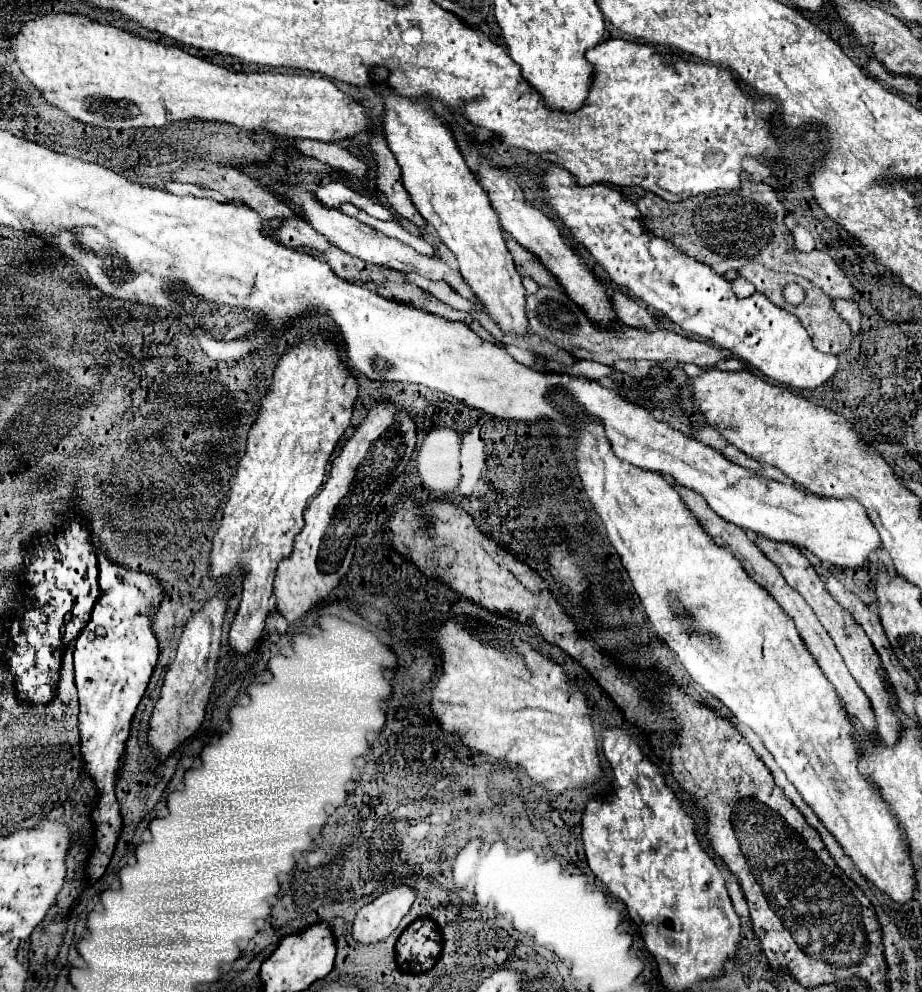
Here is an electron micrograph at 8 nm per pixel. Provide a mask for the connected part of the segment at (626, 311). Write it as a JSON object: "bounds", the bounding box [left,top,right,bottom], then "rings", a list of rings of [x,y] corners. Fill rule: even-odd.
{"bounds":[611,290,655,330],"rings":[[[615,290],[611,296],[611,304],[619,322],[633,326],[633,328],[645,328],[645,330],[655,328],[651,314],[645,308],[641,308],[635,300],[631,300],[631,296],[627,296],[625,292]]]}

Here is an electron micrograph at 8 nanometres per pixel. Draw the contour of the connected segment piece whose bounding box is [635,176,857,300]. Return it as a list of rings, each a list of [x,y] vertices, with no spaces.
[[[743,176],[743,188],[739,192],[703,194],[685,200],[685,204],[669,204],[663,198],[645,192],[641,198],[637,198],[635,206],[641,212],[643,226],[651,234],[675,244],[681,252],[705,262],[719,274],[735,270],[747,262],[759,262],[775,272],[801,274],[831,298],[853,300],[857,294],[845,272],[829,254],[821,250],[803,254],[791,248],[791,236],[785,232],[783,222],[785,208],[779,202],[775,188],[769,184],[751,182],[747,176]]]

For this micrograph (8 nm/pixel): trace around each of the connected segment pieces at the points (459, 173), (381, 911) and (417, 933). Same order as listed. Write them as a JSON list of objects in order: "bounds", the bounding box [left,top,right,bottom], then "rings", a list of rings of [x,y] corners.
[{"bounds":[375,84,529,336],"rings":[[[383,84],[375,90],[385,98],[385,138],[403,172],[403,186],[409,192],[419,214],[435,228],[443,244],[457,256],[461,276],[481,300],[485,312],[503,330],[503,334],[525,336],[529,332],[525,314],[525,288],[515,270],[511,254],[501,236],[497,212],[489,204],[487,192],[467,168],[451,132],[429,110],[423,100],[395,96]]]},{"bounds":[353,886,415,944],"rings":[[[393,886],[371,904],[357,912],[353,922],[353,938],[359,944],[377,944],[389,938],[409,912],[415,894],[409,886]]]},{"bounds":[397,918,441,974],"rings":[[[429,918],[415,920],[397,940],[397,966],[405,974],[421,974],[433,968],[441,956],[441,932]]]}]

